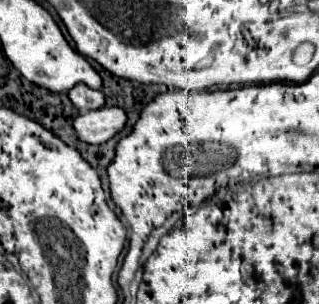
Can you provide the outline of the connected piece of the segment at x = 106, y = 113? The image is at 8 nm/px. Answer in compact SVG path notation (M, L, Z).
M103 106L79 114L73 122L77 136L87 144L105 144L127 124L127 112L119 106Z

